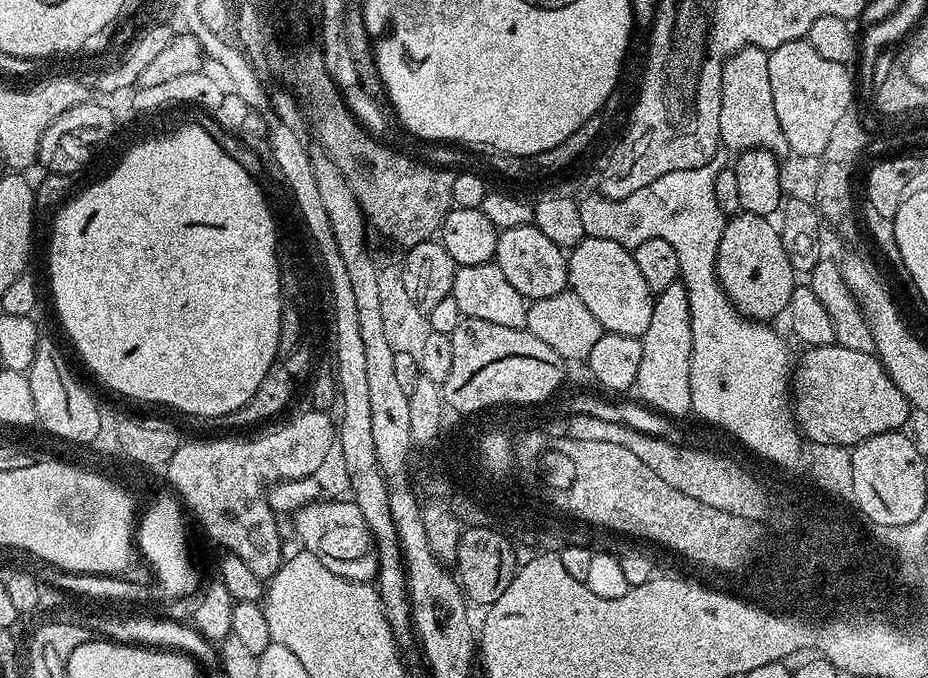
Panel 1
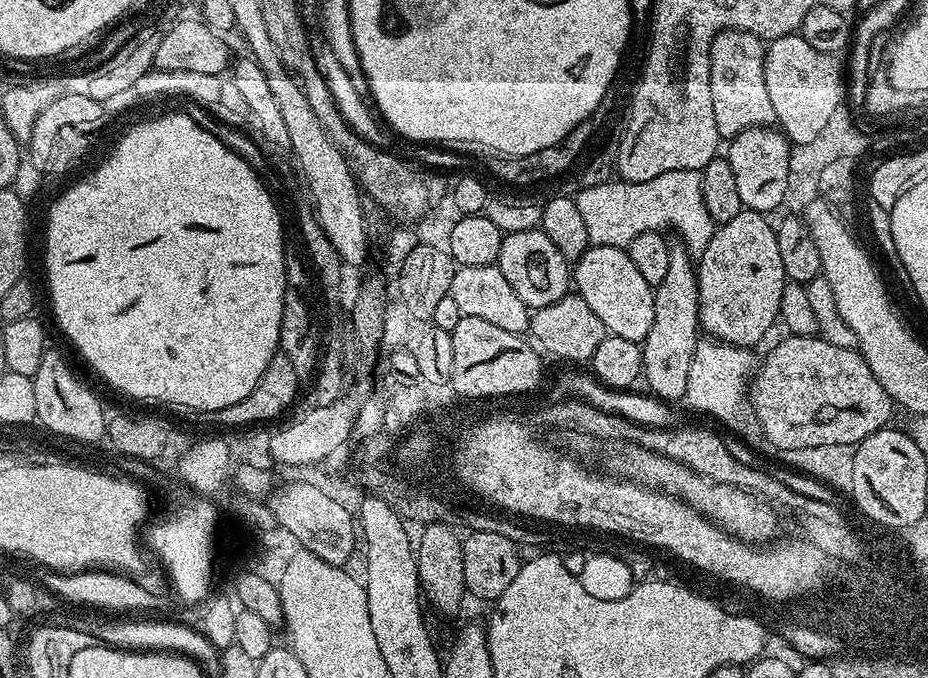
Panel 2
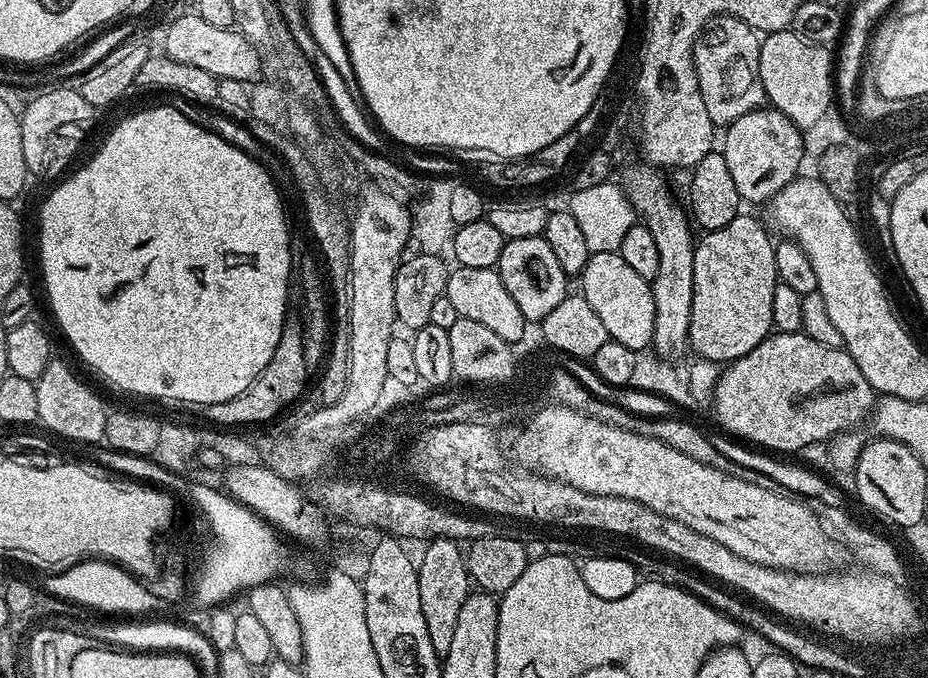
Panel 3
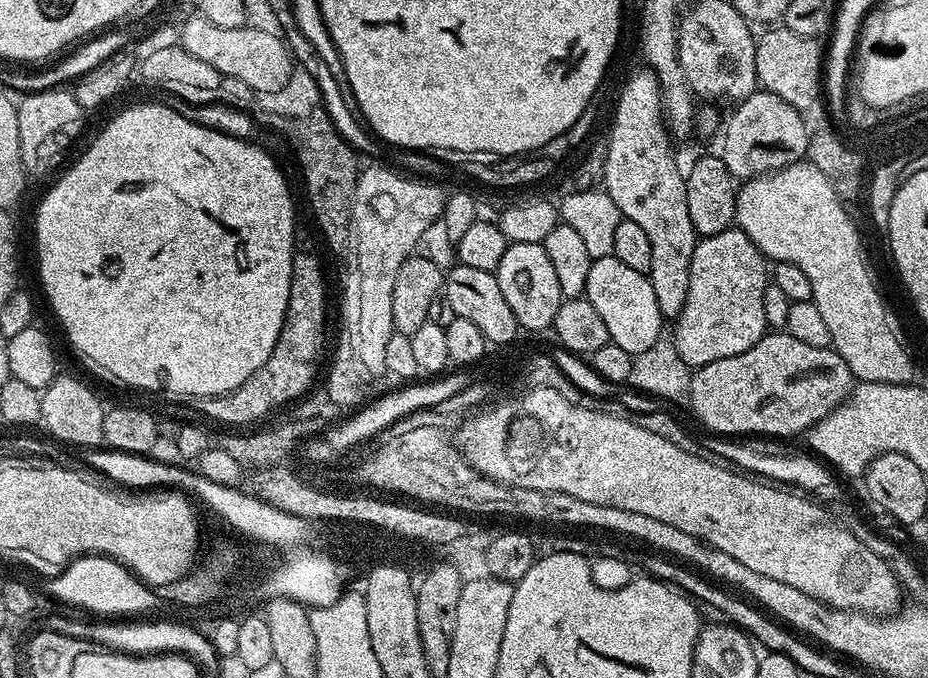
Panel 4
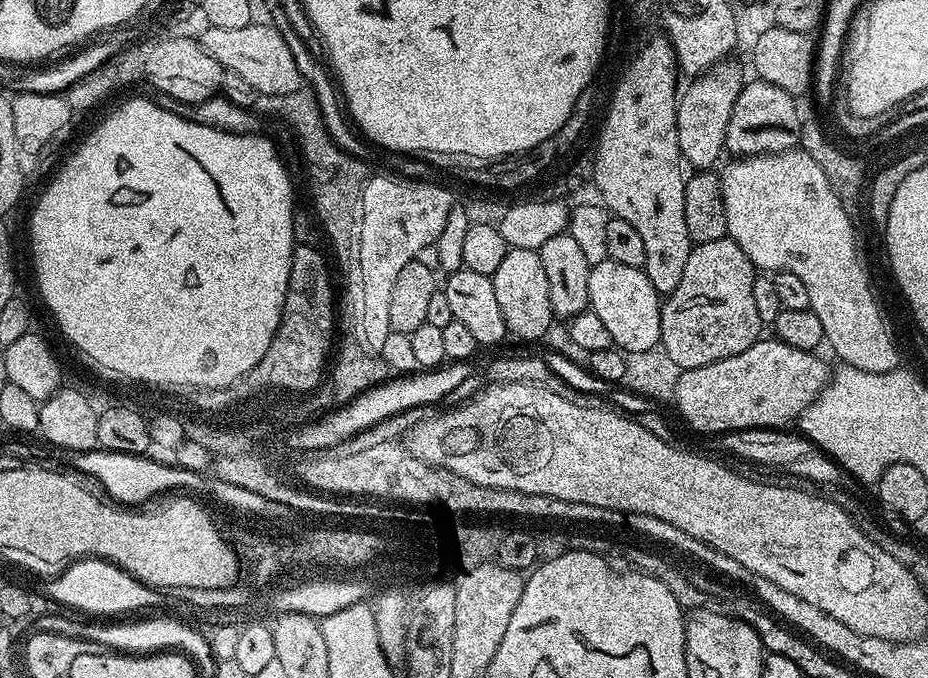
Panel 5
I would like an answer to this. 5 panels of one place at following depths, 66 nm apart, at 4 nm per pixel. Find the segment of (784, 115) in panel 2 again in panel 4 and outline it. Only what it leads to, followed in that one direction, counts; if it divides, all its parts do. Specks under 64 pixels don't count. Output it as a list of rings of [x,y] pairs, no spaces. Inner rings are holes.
[[[783,26],[765,28],[768,29],[764,33],[759,33],[754,54],[757,85],[765,92],[778,94],[778,98],[790,102],[790,106],[807,110],[822,96],[825,49],[821,41],[802,38],[802,34],[794,34],[794,30]]]

